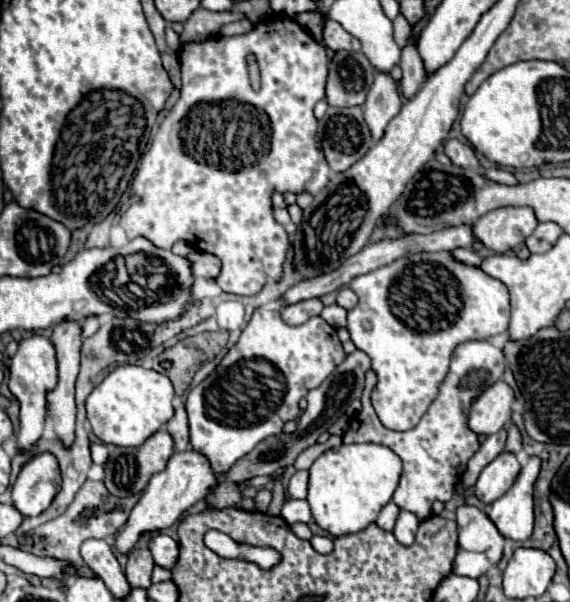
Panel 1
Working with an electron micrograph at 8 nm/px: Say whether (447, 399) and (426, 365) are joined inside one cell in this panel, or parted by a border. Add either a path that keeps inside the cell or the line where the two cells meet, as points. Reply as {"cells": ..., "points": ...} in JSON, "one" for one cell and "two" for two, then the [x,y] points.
{"cells":"two","points":[[403,431],[414,428],[428,411],[430,404],[438,397],[439,387],[449,372],[453,351],[464,342],[476,341]]}

